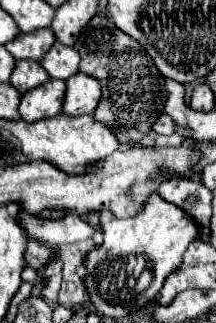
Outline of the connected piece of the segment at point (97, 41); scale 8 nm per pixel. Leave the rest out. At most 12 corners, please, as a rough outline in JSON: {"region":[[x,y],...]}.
{"region":[[94,16],[74,48],[102,84],[94,112],[122,142],[146,138],[166,102],[134,38]]}

